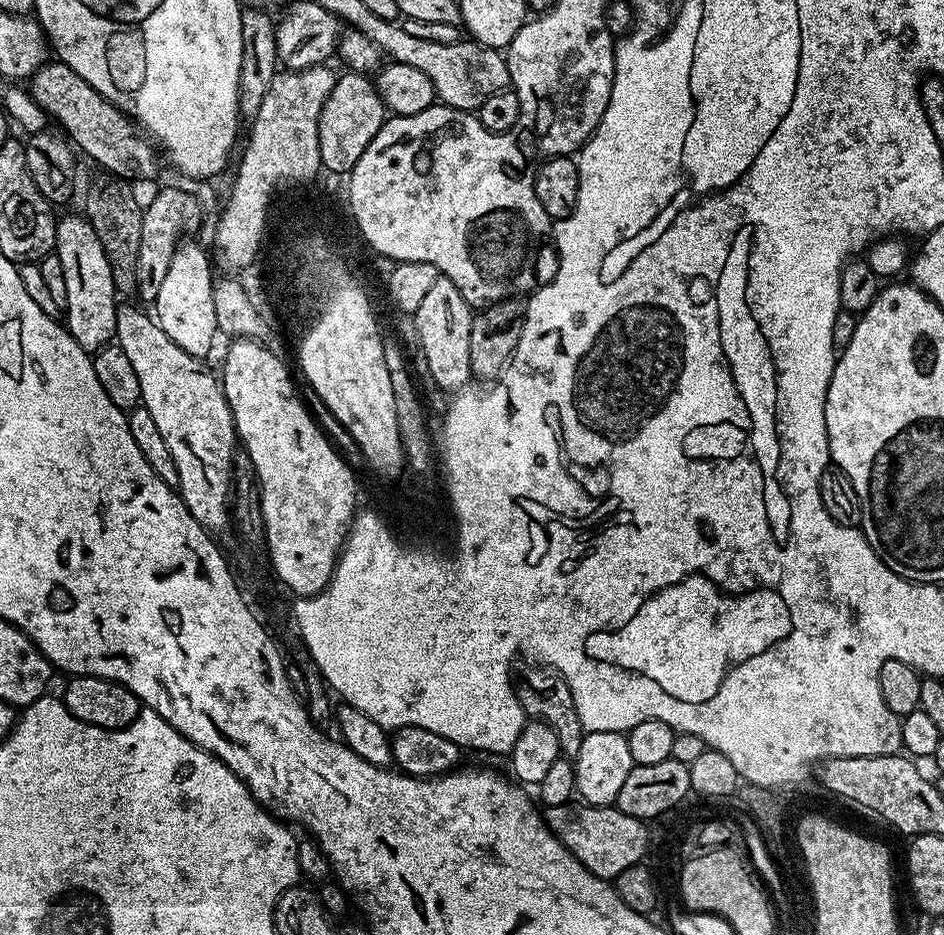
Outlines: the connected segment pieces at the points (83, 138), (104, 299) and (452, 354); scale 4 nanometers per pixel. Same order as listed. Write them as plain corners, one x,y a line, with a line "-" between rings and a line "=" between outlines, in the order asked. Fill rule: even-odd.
46,62
32,74
28,91
53,121
64,126
69,141
82,154
84,152
104,169
116,174
117,179
136,181
156,177
158,162
153,145
140,133
135,121
98,94
76,71
70,70
68,64
55,63
=
80,214
61,215
56,226
54,254
62,262
62,274
66,274
66,302
62,308
66,316
68,312
67,330
85,352
95,354
113,343
118,293
114,278
111,277
110,262
107,261
91,222
=
437,275
434,287
428,291
422,306
414,313
414,323
420,339
420,352
428,363
428,372
440,388
460,390
473,379
470,362
470,330
473,309
462,298
458,286
450,278

